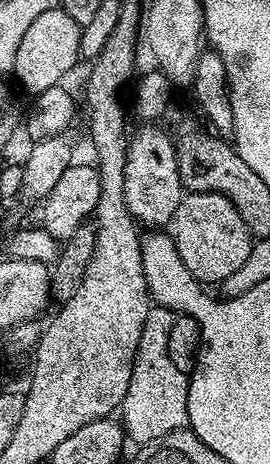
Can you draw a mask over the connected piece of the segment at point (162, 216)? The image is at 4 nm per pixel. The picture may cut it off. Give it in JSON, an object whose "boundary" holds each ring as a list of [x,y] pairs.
{"boundary":[[[140,124],[136,131],[131,131],[126,152],[124,187],[126,208],[141,227],[167,227],[174,212],[178,212],[178,204],[183,200],[186,191],[180,180],[174,138],[160,124]]]}

